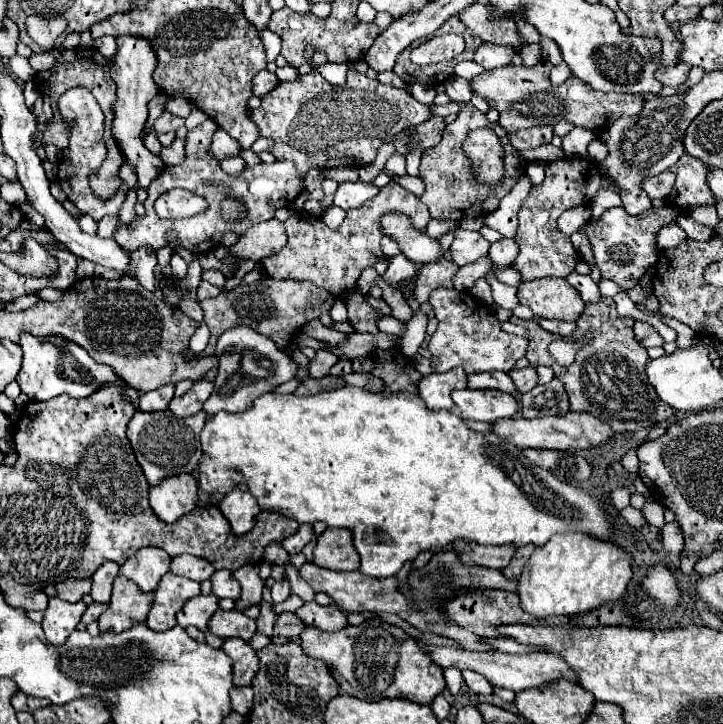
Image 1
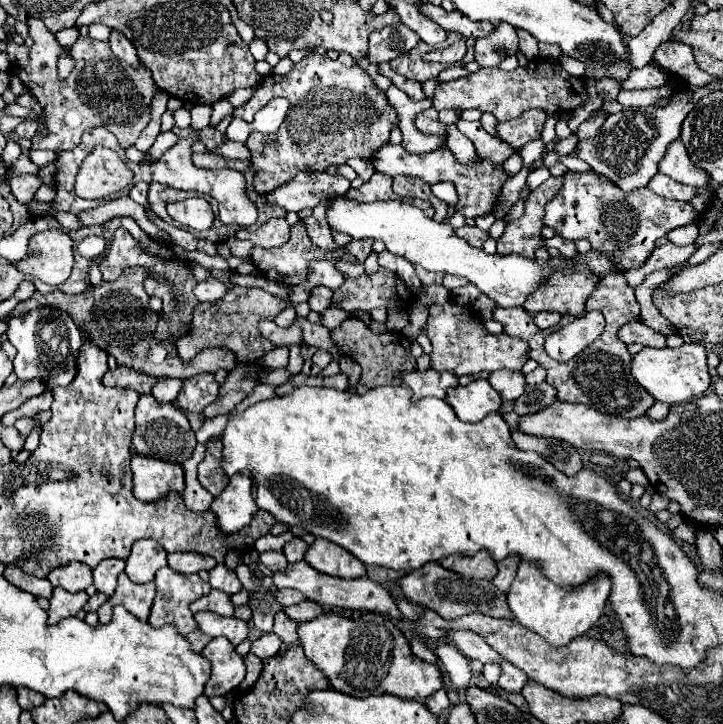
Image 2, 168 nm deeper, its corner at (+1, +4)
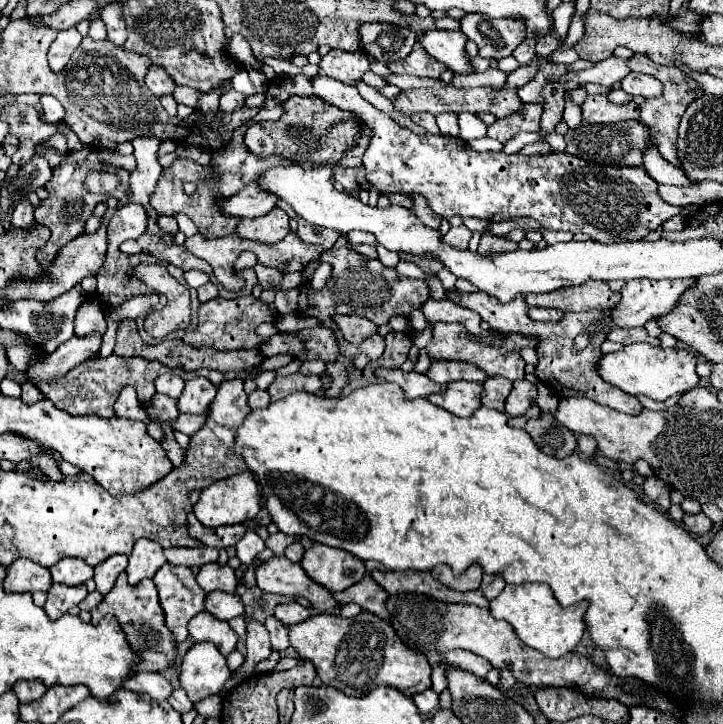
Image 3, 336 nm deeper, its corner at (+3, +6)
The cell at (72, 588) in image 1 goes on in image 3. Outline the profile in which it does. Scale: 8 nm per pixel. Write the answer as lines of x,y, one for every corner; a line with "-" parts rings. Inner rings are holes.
65,557
55,563
49,571
53,575
53,583
63,585
83,585
87,579
93,577
93,567
77,557

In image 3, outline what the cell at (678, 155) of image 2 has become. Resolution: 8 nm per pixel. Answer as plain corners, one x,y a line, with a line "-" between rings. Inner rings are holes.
633,55
629,61
631,71
643,71
649,73
653,77
657,77
663,83
663,95
661,97
653,97
653,99
645,99
639,107
641,107
641,119
643,123
647,123
653,131
653,135
657,135
657,149
661,153
661,157
665,161
669,161
675,167
681,167
681,161
677,157
677,127
679,127
679,119
683,117
685,109
689,107
689,103
693,99
697,99
697,95
701,95
701,89
697,87
697,83
693,83
693,79
689,79
683,71
677,71
677,67
673,65
657,65
653,63
649,57
645,55

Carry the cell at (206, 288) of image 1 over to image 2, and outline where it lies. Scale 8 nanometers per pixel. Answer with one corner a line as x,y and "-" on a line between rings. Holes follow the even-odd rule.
213,277
201,281
201,283
195,287
195,297
197,297
201,303
215,303
215,301
223,299
225,293
227,293
227,287
225,287
221,281
213,279

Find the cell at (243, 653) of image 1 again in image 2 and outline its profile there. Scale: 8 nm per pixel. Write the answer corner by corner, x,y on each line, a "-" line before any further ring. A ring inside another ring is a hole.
225,637
211,639
201,653
211,661
211,677
205,685
205,697
227,695
243,681
245,663

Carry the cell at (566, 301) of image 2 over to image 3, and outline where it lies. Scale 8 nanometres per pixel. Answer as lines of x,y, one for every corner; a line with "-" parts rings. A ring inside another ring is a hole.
589,281
577,287
563,287
561,291
545,295
527,295
525,301
529,307
553,307
561,311
589,311
589,309
607,309
619,303
621,295
613,293
607,283

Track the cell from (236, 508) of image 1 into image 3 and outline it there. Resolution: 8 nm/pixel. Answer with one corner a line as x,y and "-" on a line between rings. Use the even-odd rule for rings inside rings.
245,469
233,477
221,479
213,483
211,487
201,491
201,499
193,505
195,517
207,525
207,527
219,527
219,525
235,525
235,523
245,523
249,519
255,519
257,513
261,511
259,505
259,491
253,475

